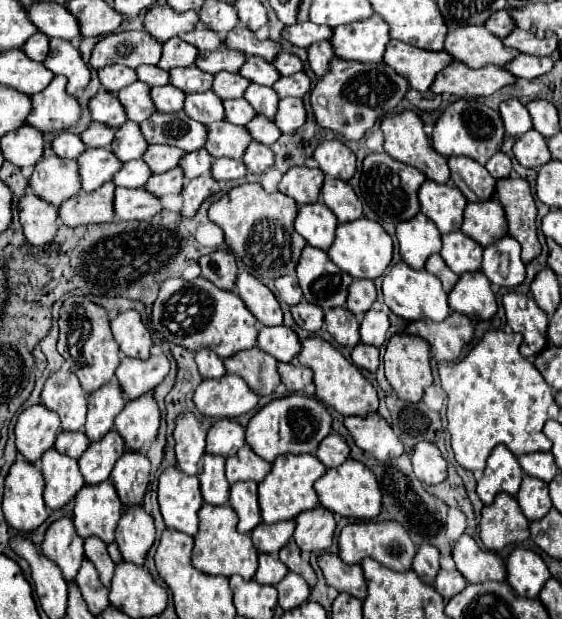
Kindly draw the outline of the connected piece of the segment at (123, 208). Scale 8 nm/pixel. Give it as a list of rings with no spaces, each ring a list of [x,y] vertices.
[[[117,187],[115,189],[115,217],[123,221],[133,221],[133,219],[151,219],[163,209],[161,199],[151,195],[149,191],[141,189],[125,189]]]

